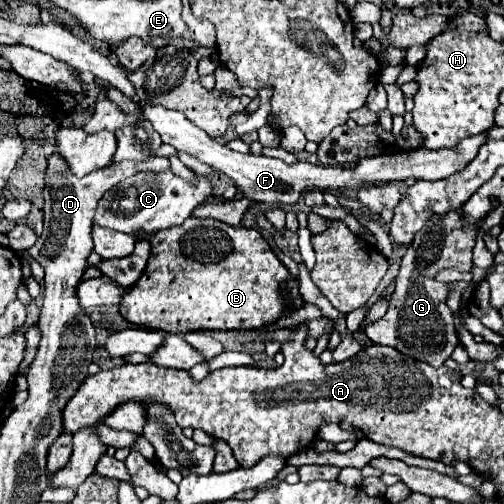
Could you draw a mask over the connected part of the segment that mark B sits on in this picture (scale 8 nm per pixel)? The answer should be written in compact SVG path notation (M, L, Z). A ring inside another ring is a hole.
M187 218L181 226L169 228L167 232L155 232L155 236L151 236L151 260L147 262L143 276L139 278L139 284L135 284L135 288L131 288L131 292L125 290L121 304L119 304L119 312L123 318L127 318L131 324L135 326L143 326L149 330L161 330L161 332L171 332L171 334L185 334L185 332L195 332L195 330L259 330L265 324L275 322L283 312L285 312L285 300L281 298L281 284L285 284L293 298L295 304L301 304L299 300L299 282L295 278L291 278L291 274L287 272L287 268L277 260L277 256L271 252L269 244L263 240L263 236L257 230L249 230L249 228L233 228L229 224L223 224L219 220L213 218Z

